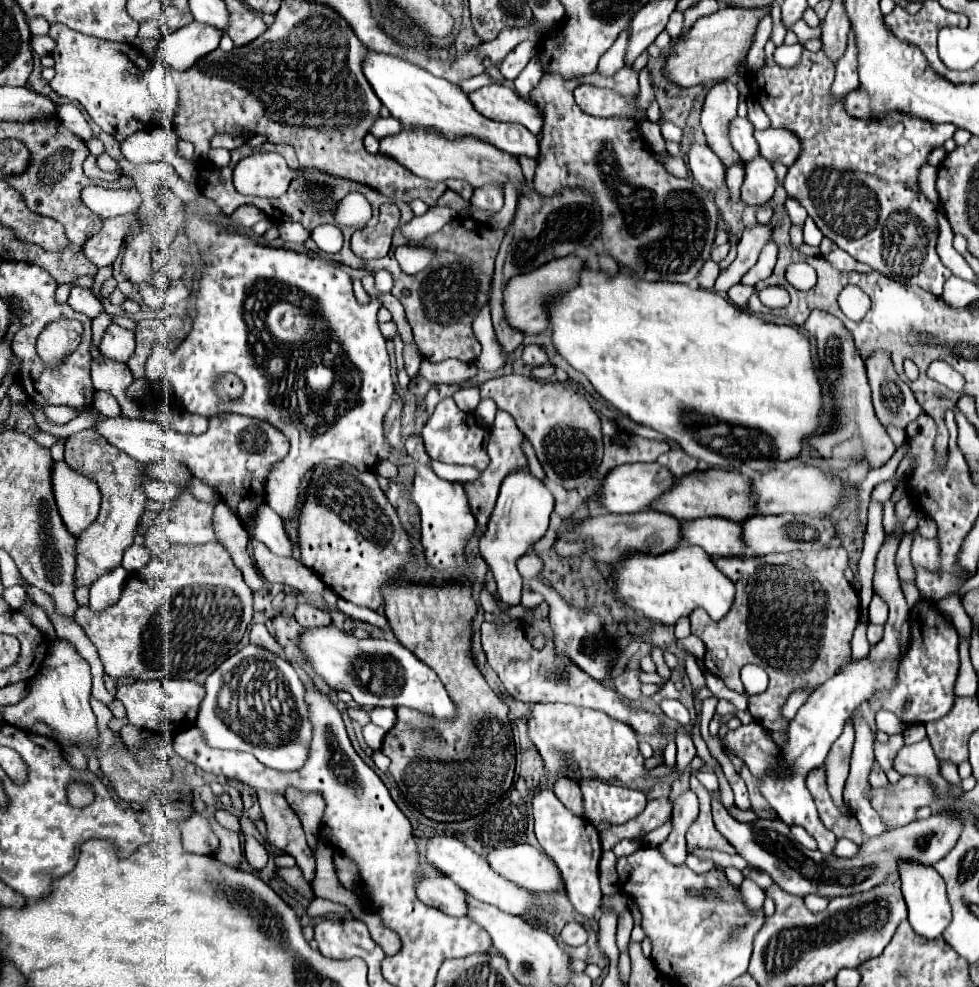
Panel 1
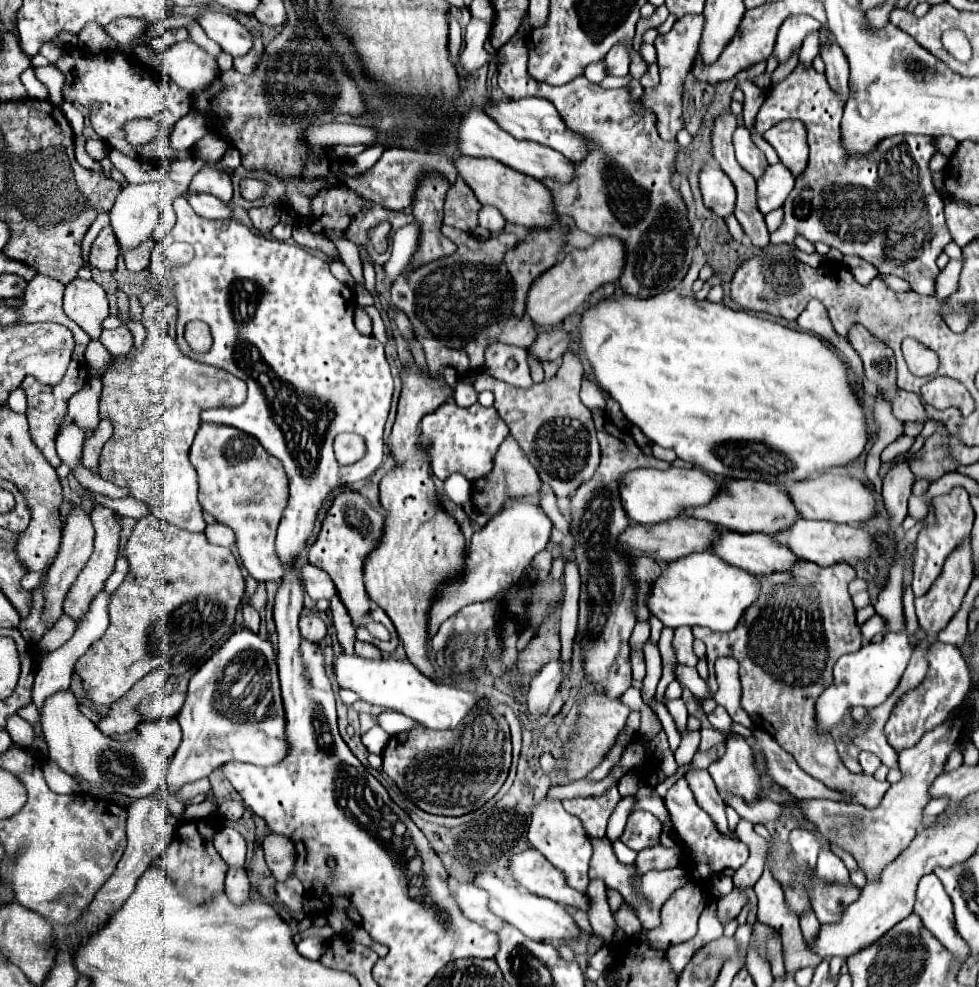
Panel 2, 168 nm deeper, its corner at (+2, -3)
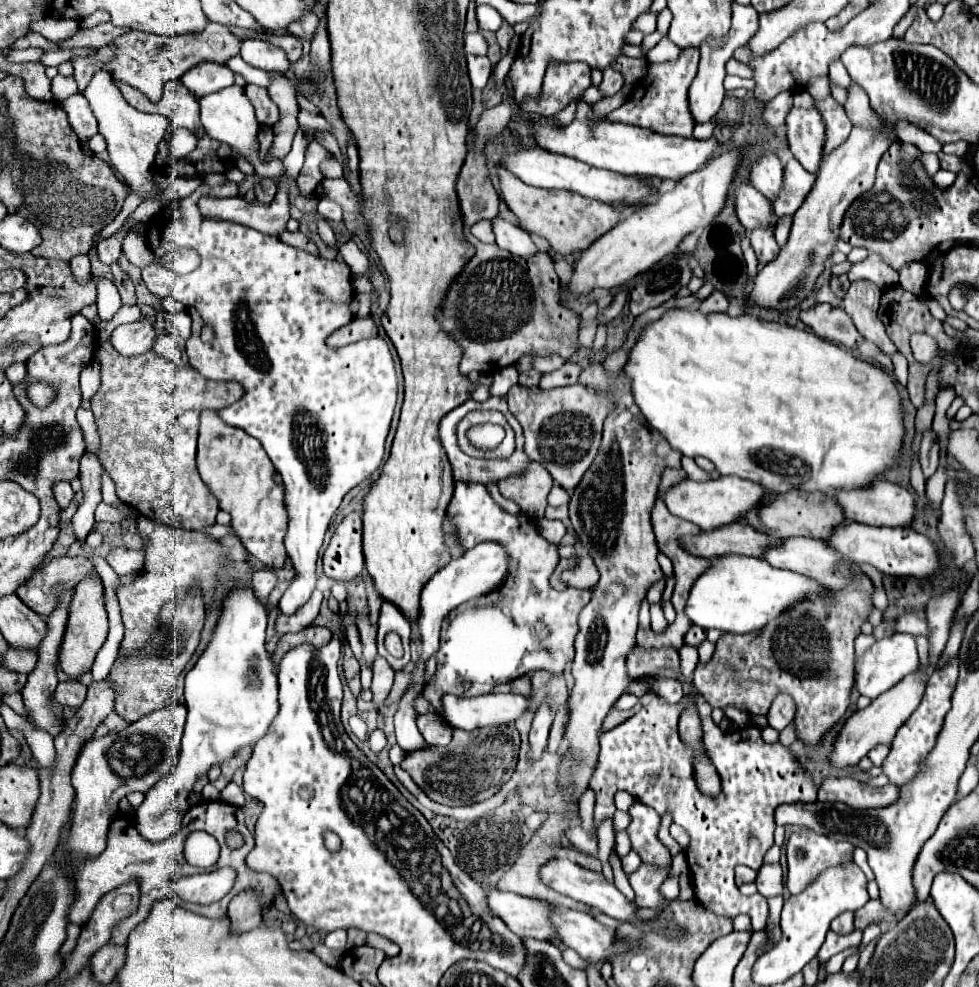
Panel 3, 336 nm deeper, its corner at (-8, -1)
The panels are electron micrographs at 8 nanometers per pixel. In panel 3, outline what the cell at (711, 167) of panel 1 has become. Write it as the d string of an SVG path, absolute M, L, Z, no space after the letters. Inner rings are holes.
M742 183L734 191L734 209L736 209L738 221L746 229L756 229L760 225L774 223L770 201L766 197L762 197L762 193L758 193L748 183Z

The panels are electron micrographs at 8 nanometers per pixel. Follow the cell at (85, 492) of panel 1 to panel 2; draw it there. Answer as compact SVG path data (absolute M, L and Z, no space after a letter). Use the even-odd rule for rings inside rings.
M74 507L74 511L68 515L66 519L66 527L62 531L62 543L60 543L60 551L58 551L58 557L54 559L50 571L46 573L46 579L42 583L42 595L44 595L44 611L46 611L46 617L48 623L56 625L56 621L60 619L62 615L62 603L72 587L72 583L76 581L80 569L86 565L86 561L90 559L92 555L92 549L94 549L94 527L92 527L92 521L90 521L90 515L84 513L80 507Z

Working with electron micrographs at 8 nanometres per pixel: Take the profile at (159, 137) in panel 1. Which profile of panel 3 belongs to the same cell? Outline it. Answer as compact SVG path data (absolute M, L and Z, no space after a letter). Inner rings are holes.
M226 87L222 91L216 91L212 95L206 95L200 99L200 121L202 129L210 139L216 139L220 143L228 143L232 149L240 151L246 161L250 161L256 169L256 173L262 177L264 161L260 159L260 143L258 143L258 121L254 117L254 107L250 105L248 97L244 95L242 87Z

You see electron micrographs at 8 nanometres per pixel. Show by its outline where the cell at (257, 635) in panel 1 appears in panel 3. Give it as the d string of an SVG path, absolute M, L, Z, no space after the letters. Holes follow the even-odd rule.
M268 569L254 571L254 575L252 575L252 589L254 589L256 597L260 599L260 603L268 601L268 595L270 595L270 591L274 587L276 587L276 575L274 575L274 571L268 571Z

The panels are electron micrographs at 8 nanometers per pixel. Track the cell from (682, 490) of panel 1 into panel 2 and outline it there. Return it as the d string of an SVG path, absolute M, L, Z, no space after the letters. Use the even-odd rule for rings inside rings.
M744 479L730 481L728 489L720 491L708 505L688 509L686 515L696 517L696 519L706 519L718 527L728 529L728 531L740 531L740 533L762 531L762 533L770 533L770 535L776 531L786 531L800 517L790 495L780 485L744 481Z

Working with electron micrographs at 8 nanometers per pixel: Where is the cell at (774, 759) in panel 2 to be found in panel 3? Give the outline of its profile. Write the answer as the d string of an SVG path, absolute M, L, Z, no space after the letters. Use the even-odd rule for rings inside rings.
M826 777L818 789L818 801L842 801L858 809L886 807L898 799L898 787L872 787L852 777Z

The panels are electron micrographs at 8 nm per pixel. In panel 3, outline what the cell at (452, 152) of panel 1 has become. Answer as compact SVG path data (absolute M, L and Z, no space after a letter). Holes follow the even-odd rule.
M498 167L498 179L500 179L500 195L502 201L508 205L508 209L518 217L520 227L528 233L536 233L550 241L552 249L568 255L574 249L586 249L590 247L600 235L610 231L616 223L622 221L622 215L612 209L606 203L582 197L574 191L562 191L562 189L540 189L530 187L512 173L506 173L506 169Z

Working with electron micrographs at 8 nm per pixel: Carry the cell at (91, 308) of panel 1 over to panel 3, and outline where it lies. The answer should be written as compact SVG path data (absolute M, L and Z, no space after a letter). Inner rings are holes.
M88 255L74 257L70 267L72 267L72 273L74 273L74 277L76 277L76 281L80 285L86 285L86 281L90 281L92 273L90 273L90 259L88 259Z

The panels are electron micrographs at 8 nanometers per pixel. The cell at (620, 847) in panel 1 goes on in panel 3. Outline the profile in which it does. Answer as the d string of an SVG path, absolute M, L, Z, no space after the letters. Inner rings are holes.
M630 851L626 857L622 857L622 869L624 869L626 875L632 873L632 869L638 869L640 863L642 863L642 859L640 859L640 855L636 851Z

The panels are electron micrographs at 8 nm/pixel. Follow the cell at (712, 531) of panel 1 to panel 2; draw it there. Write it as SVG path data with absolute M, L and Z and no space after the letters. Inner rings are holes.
M726 531L712 545L714 553L730 565L736 565L754 575L770 575L788 571L798 557L776 543L772 535L766 533L734 533Z

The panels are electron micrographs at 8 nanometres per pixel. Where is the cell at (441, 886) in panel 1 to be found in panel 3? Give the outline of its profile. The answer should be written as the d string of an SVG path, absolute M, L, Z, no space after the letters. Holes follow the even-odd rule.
M486 887L486 901L490 913L500 917L518 937L554 941L554 931L546 921L546 913L550 913L550 903L500 891L496 887Z

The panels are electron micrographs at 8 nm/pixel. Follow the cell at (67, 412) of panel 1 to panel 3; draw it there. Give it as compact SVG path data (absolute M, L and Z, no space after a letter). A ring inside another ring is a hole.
M202 411L198 437L198 471L210 493L218 499L220 509L232 515L230 527L240 537L246 551L270 569L286 565L284 535L288 511L284 503L284 483L276 483L276 469L262 449L260 441L238 427L226 425L216 411Z

